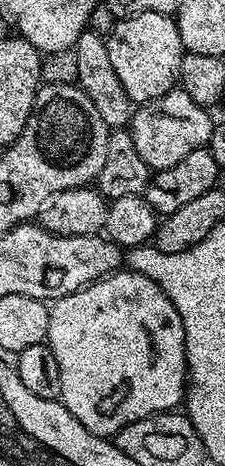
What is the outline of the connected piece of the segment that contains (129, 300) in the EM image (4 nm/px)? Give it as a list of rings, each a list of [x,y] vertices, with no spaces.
[[[111,273],[57,298],[50,305],[45,344],[50,346],[60,369],[58,397],[62,406],[98,437],[113,438],[130,421],[174,411],[183,404],[188,384],[184,323],[168,295],[143,273]]]

